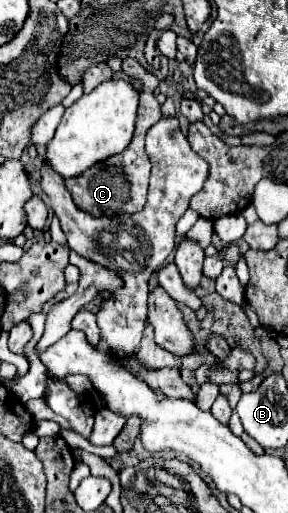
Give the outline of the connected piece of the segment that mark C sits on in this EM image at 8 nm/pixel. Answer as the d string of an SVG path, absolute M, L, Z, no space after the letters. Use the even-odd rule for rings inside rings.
M126 58L122 62L122 70L130 78L142 78L142 82L144 82L144 88L140 92L142 98L140 98L140 108L138 108L136 132L134 132L134 138L132 138L130 146L124 152L120 152L116 156L110 156L108 160L102 160L102 162L90 166L80 176L66 180L66 188L70 190L70 194L74 198L74 204L80 210L84 210L84 212L88 212L92 216L116 218L116 216L120 216L120 212L122 214L134 214L134 212L140 212L140 208L144 208L144 204L146 204L150 160L148 160L148 154L144 150L144 138L146 138L148 128L154 126L162 118L160 104L158 104L158 100L154 96L154 90L158 88L160 80L150 70L146 70L138 60L134 60L134 58Z

